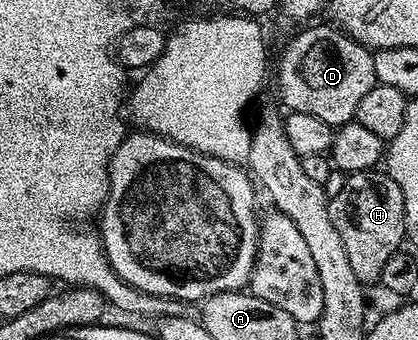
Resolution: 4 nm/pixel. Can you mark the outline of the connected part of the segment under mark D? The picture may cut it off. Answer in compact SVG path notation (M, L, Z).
M312 26L297 30L300 32L285 45L280 60L275 60L276 87L289 112L310 113L335 129L355 120L358 101L377 84L373 52L335 26Z

